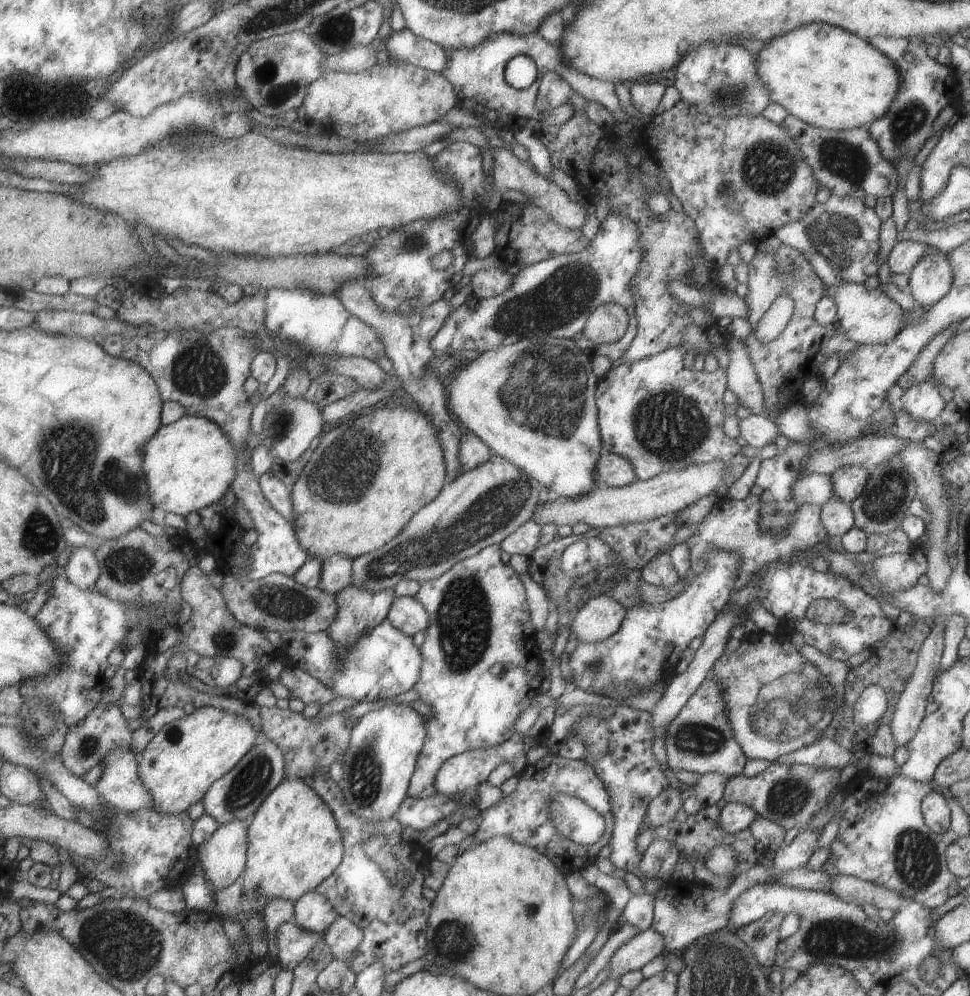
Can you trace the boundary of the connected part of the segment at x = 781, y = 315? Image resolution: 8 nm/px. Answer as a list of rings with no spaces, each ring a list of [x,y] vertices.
[[[787,295],[778,297],[768,306],[757,320],[753,339],[767,343],[775,338],[784,329],[790,319],[794,302]]]

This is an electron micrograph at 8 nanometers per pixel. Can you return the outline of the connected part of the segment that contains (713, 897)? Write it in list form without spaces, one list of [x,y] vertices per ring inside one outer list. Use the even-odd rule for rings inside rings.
[[[717,845],[710,848],[710,852],[708,866],[711,868],[712,874],[725,874],[725,876],[728,874],[731,876],[731,882],[727,887],[714,889],[710,884],[695,879],[669,877],[654,894],[654,913],[650,927],[663,937],[665,951],[680,954],[690,942],[699,938],[699,935],[727,928],[734,899],[749,887],[775,883],[788,889],[827,891],[831,886],[830,875],[821,868],[811,870],[807,863],[784,871],[774,867],[773,864],[765,867],[759,863],[749,870],[737,872],[736,856],[731,845]]]

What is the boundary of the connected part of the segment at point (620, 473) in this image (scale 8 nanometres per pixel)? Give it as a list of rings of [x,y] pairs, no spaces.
[[[604,451],[597,457],[592,475],[595,483],[605,487],[622,487],[637,480],[625,457]]]

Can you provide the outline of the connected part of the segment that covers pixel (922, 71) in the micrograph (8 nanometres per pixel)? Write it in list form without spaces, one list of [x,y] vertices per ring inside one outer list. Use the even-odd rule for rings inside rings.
[[[879,35],[867,42],[893,63],[899,77],[890,107],[885,114],[868,124],[869,134],[877,141],[881,154],[894,166],[895,158],[907,151],[917,153],[920,144],[928,137],[937,113],[947,104],[945,78],[951,74],[951,70],[927,56],[927,44],[922,37]]]

